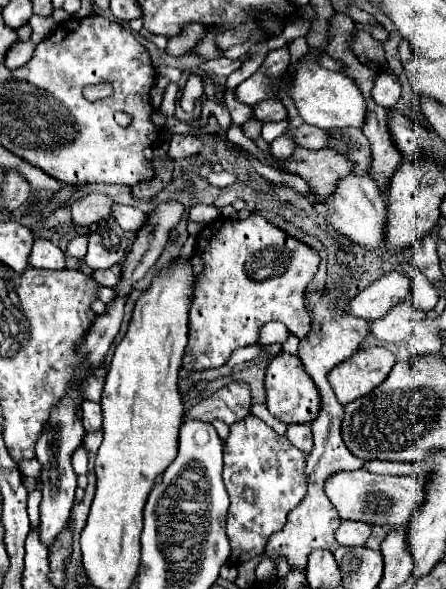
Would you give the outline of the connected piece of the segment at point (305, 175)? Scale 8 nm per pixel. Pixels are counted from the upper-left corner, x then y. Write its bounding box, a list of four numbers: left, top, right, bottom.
[256,138,352,198]

